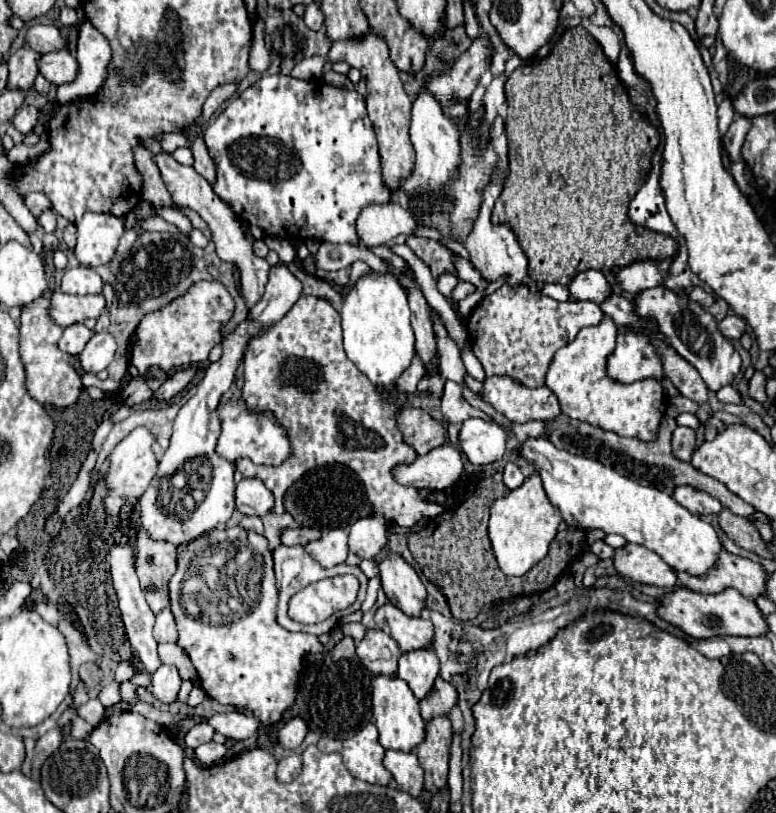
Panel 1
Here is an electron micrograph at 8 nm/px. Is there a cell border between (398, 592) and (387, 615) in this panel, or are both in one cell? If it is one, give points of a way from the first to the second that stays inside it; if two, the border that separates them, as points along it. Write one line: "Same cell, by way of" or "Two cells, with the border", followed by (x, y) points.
Two cells, with the border (387, 601), (391, 602), (395, 607), (397, 607), (397, 609), (401, 609), (401, 611), (404, 611), (405, 615), (408, 615), (409, 617), (421, 617)

